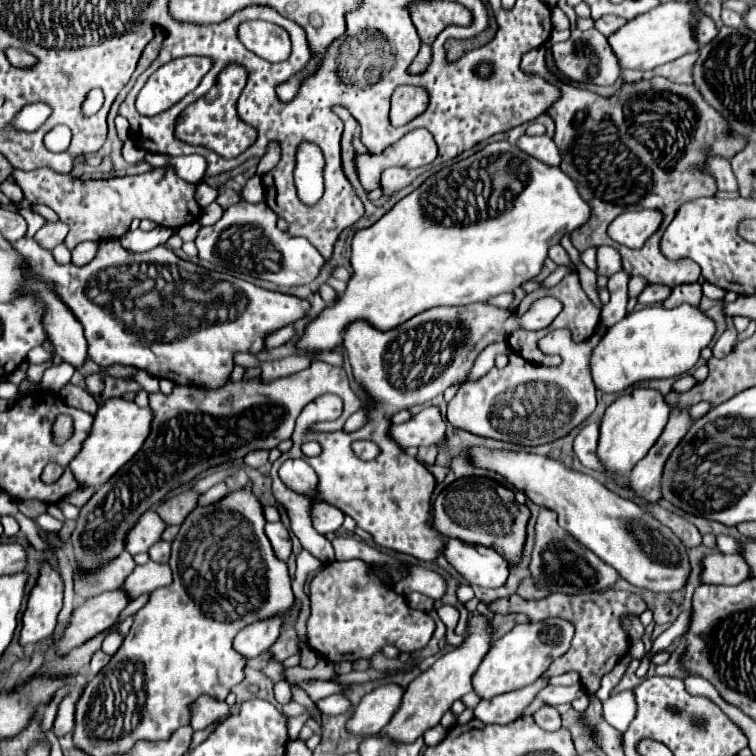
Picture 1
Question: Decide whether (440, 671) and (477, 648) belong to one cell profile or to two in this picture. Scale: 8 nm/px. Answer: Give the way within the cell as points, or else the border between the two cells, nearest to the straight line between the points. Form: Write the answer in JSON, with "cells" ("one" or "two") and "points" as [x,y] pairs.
{"cells":"one","points":[[458,662]]}

